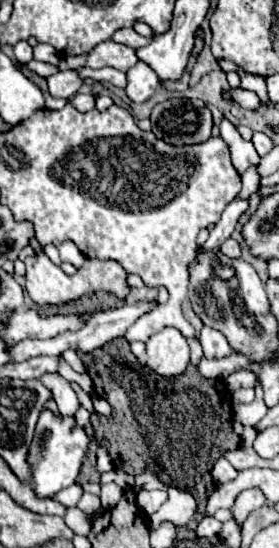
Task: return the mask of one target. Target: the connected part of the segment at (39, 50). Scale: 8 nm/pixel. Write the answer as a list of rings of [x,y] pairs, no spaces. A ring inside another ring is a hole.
[[[37,43],[33,47],[33,57],[37,61],[45,61],[45,63],[51,63],[51,65],[55,65],[59,61],[59,53],[55,53],[55,49],[47,43]]]

